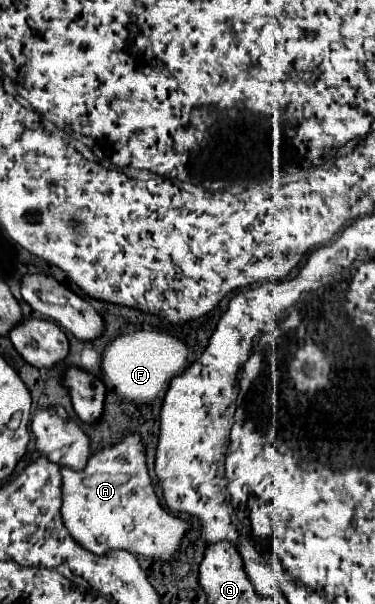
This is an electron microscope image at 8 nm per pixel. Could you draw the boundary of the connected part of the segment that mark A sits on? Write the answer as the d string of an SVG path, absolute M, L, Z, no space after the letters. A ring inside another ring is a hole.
M126 435L114 447L104 447L100 453L94 453L88 459L84 471L72 471L62 467L62 519L66 529L72 533L76 543L86 547L92 553L106 553L110 549L126 549L130 553L154 559L170 559L184 537L188 523L166 513L158 497L154 495L154 487L144 461L144 445L138 435Z

